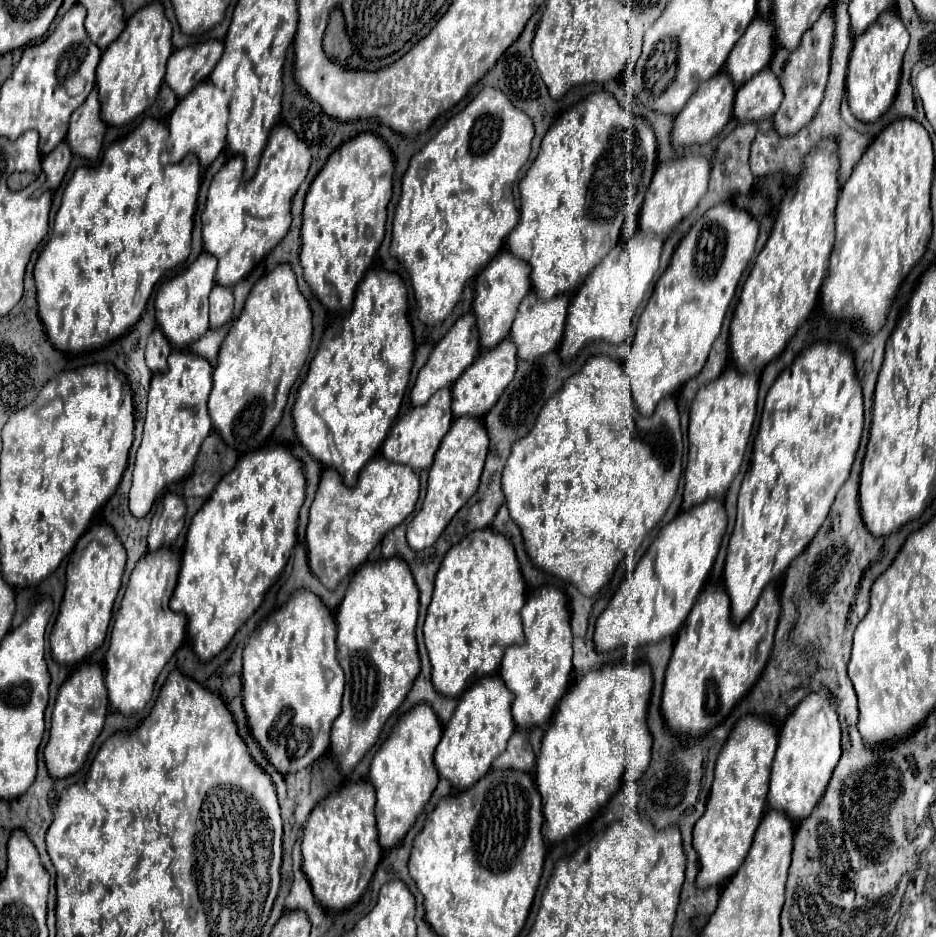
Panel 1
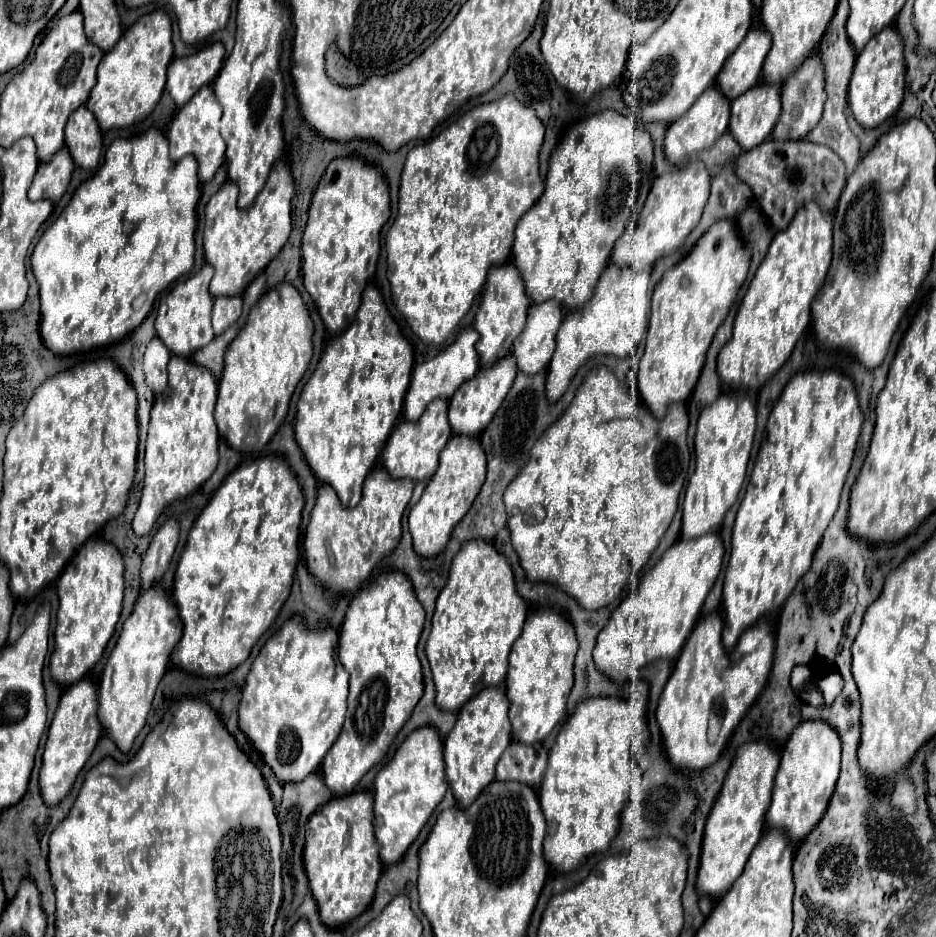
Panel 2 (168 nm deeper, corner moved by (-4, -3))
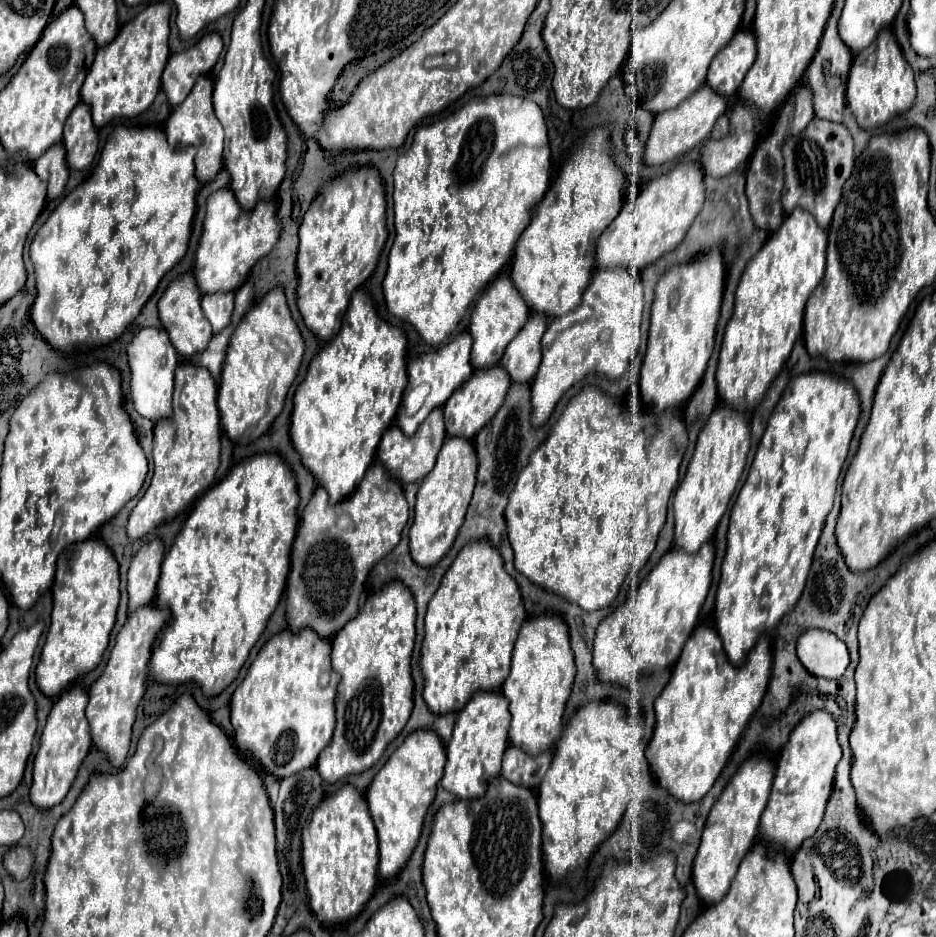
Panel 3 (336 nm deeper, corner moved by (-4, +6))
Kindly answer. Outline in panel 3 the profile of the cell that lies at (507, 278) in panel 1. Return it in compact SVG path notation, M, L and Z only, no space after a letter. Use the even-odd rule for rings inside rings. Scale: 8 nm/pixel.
M508 276L496 278L488 290L478 298L472 316L470 316L470 336L474 338L474 346L470 352L470 362L474 362L474 368L490 368L496 366L508 346L508 342L522 330L530 316L530 310L524 302L524 298L514 290L514 284L510 282Z

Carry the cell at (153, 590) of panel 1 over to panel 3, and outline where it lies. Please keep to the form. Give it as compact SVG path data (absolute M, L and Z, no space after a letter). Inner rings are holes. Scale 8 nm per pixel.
M144 606L142 610L130 614L126 624L116 636L116 644L110 650L110 658L106 662L104 672L90 686L86 718L92 730L92 744L116 768L122 766L128 756L132 724L136 720L136 708L146 690L146 666L150 660L150 650L158 630L162 628L162 622L166 622L166 610L158 610L154 606Z

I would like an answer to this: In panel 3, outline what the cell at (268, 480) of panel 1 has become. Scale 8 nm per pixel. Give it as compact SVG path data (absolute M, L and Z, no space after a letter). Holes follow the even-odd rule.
M276 452L256 454L256 456L240 462L238 466L234 466L226 474L224 480L220 480L216 486L212 486L198 500L196 508L192 510L192 514L184 522L180 534L176 536L172 548L166 552L164 562L162 562L162 574L160 574L160 580L158 580L158 590L156 590L156 602L154 602L154 606L156 608L168 608L170 610L170 620L162 626L160 634L156 636L154 648L152 648L152 656L150 656L150 662L148 662L148 678L152 682L158 682L158 684L182 684L182 682L192 680L192 682L200 684L200 688L202 688L206 698L214 698L214 696L218 696L222 690L226 690L236 680L240 668L244 666L244 662L246 662L246 658L250 654L250 648L258 642L260 634L264 632L264 628L268 624L270 614L278 606L280 596L284 592L286 576L288 576L288 570L290 570L290 548L292 548L292 542L294 542L294 536L296 536L296 526L298 526L296 508L298 508L298 490L296 490L294 474L288 468L288 464L284 462L284 458L280 454L276 454Z

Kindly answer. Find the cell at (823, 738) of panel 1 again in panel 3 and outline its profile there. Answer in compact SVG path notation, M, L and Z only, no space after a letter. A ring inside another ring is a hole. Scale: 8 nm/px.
M824 710L802 718L802 722L792 730L788 744L782 748L782 754L779 754L772 794L760 818L762 842L778 846L786 856L792 856L802 846L802 842L818 830L834 786L834 772L840 756L842 750L838 744L834 718Z

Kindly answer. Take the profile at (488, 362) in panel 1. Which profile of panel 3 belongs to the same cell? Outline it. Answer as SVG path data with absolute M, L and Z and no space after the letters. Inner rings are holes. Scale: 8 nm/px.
M492 366L490 370L474 370L472 378L460 386L454 396L448 398L444 406L444 418L446 418L446 432L448 436L460 436L466 440L472 440L498 412L498 406L502 406L506 390L510 386L510 378L506 378L506 370L502 366Z

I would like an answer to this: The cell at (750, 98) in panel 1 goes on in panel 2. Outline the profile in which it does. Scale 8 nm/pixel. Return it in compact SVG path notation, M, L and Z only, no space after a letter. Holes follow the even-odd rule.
M758 83L732 101L730 133L742 149L754 149L764 143L780 117L780 85Z

